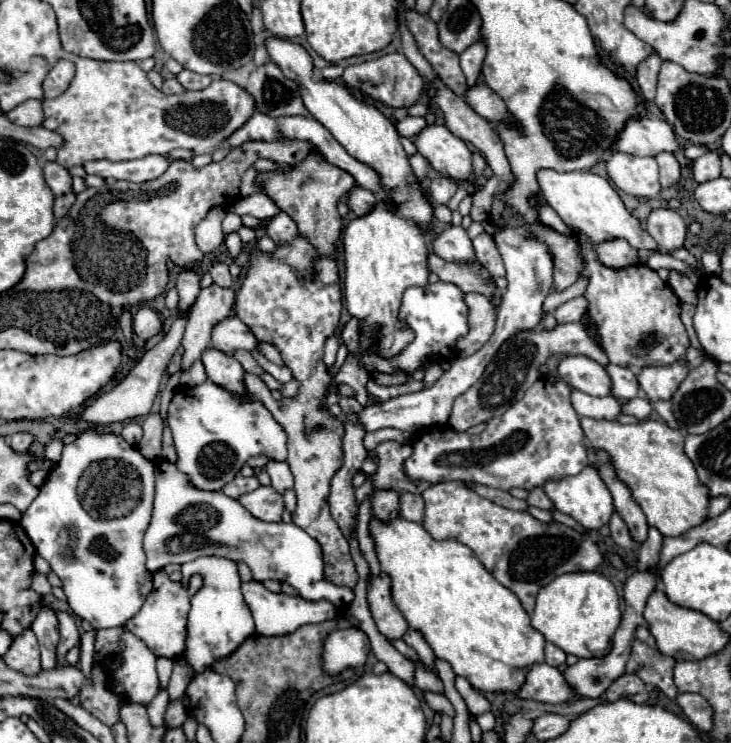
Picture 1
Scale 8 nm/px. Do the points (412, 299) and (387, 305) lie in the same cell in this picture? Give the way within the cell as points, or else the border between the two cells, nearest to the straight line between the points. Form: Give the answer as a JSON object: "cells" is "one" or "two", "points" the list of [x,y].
{"cells":"two","points":[[412,340],[414,339],[414,333],[409,327],[403,325],[398,320],[399,305],[401,304],[403,293],[409,287],[427,285],[428,282]]}

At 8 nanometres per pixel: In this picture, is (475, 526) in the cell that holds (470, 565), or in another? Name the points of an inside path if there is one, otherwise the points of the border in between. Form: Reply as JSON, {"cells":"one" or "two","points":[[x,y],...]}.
{"cells":"two","points":[[434,539],[437,541],[455,539],[455,541],[467,545],[475,553],[477,559],[485,566],[485,569],[504,586]]}

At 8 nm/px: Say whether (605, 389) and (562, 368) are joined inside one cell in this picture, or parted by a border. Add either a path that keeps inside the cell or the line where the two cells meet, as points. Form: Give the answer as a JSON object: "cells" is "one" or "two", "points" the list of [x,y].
{"cells":"one","points":[[578,382],[574,370]]}

